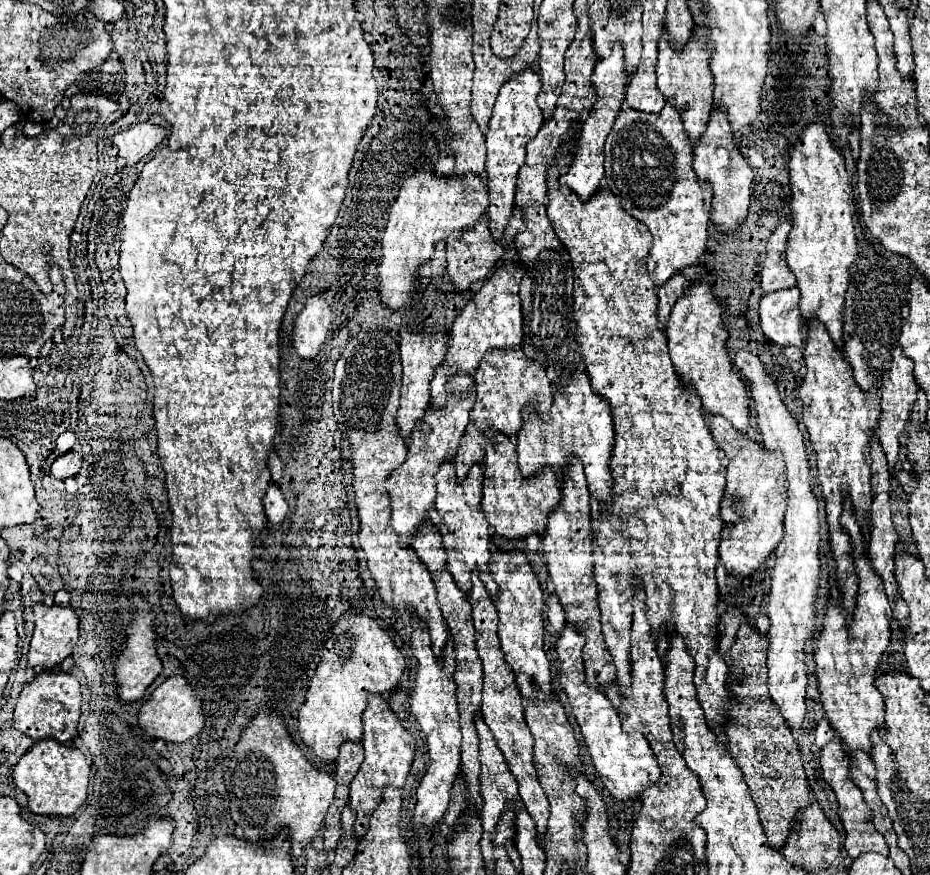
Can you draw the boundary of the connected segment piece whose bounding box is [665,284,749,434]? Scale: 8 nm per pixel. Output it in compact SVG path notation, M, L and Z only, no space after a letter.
M707 284L691 286L673 306L669 322L665 326L665 334L669 340L669 356L677 376L681 378L683 388L695 392L701 398L703 414L719 414L727 418L741 434L745 434L749 424L749 396L739 374L733 372L733 364L727 356L727 332L723 330L721 314L723 310L713 298L711 288Z

